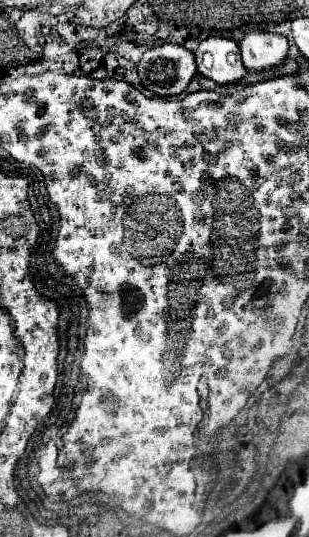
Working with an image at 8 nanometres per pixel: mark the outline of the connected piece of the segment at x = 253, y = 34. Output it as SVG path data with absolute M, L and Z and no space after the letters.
M246 31L238 41L242 63L252 71L274 67L286 59L288 41L284 35L266 31Z

